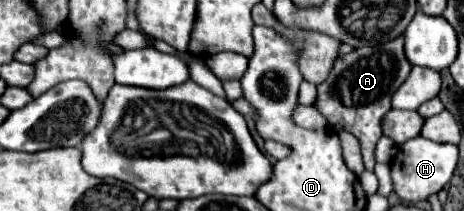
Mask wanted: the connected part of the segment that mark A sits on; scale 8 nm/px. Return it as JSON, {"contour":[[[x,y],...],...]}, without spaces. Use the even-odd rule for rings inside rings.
{"contour":[[[398,36],[386,44],[356,48],[354,52],[340,56],[334,62],[328,80],[318,86],[316,110],[328,118],[330,128],[344,128],[360,140],[366,170],[374,170],[374,144],[382,138],[382,118],[392,110],[390,100],[400,84],[404,84],[410,70],[412,64],[406,60],[404,40]]]}

